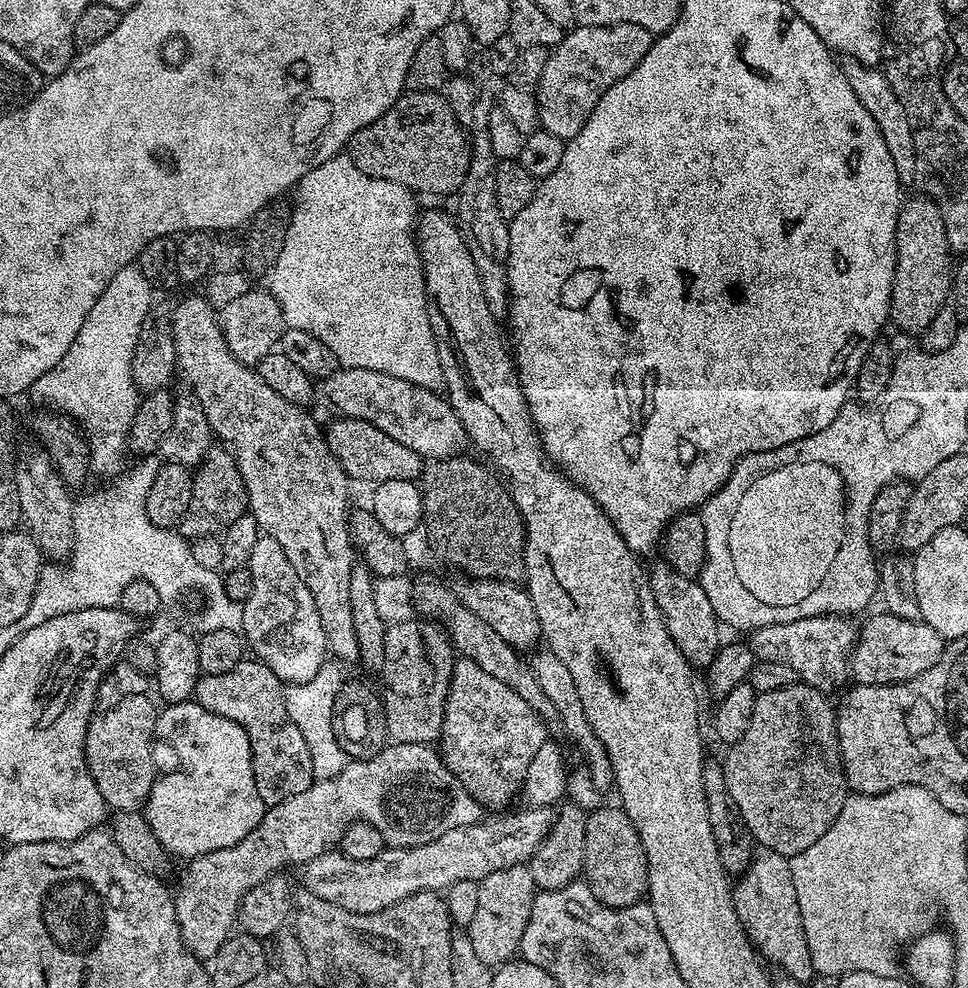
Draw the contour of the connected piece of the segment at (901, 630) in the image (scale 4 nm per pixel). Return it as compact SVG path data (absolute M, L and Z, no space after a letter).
M880 610L877 616L872 616L864 625L862 623L859 625L850 661L851 679L856 684L900 684L903 680L918 678L918 674L926 674L926 670L930 670L930 666L934 666L934 662L942 658L945 643L944 637L938 634L938 630L934 630L934 626L924 623L923 620L898 618L887 610Z

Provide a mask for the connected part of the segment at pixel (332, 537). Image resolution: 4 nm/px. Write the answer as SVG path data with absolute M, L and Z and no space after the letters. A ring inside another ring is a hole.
M200 294L184 296L176 305L171 305L170 315L179 375L184 375L185 382L192 387L191 395L206 416L213 437L223 442L236 460L246 486L248 512L258 522L261 533L274 538L274 542L286 550L290 566L294 566L294 570L298 570L298 578L306 582L306 590L310 590L310 598L314 598L314 606L318 606L318 618L322 618L322 630L326 630L331 655L336 655L337 661L359 661L358 638L354 638L353 619L350 618L354 545L350 535L348 475L329 450L325 433L316 429L315 418L307 416L309 413L305 409L286 402L282 394L274 394L274 390L262 382L255 367L238 362L230 354L217 309L209 300Z

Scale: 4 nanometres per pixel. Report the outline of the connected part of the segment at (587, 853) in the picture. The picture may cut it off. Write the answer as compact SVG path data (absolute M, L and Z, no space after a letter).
M600 808L597 812L588 812L584 822L586 834L586 850L584 851L583 883L602 902L611 908L629 908L641 903L648 894L648 863L646 850L642 850L642 838L638 838L638 830L634 830L634 822L624 812L623 808Z

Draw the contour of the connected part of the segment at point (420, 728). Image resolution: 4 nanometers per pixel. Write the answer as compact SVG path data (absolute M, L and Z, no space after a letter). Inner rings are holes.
M413 618L401 624L387 625L384 634L386 658L382 669L382 677L384 676L384 692L382 688L384 717L388 727L389 741L397 744L427 744L432 746L439 741L440 731L444 725L444 703L448 697L448 687L452 681L454 649L451 639L435 623L419 624L418 621L419 619Z

